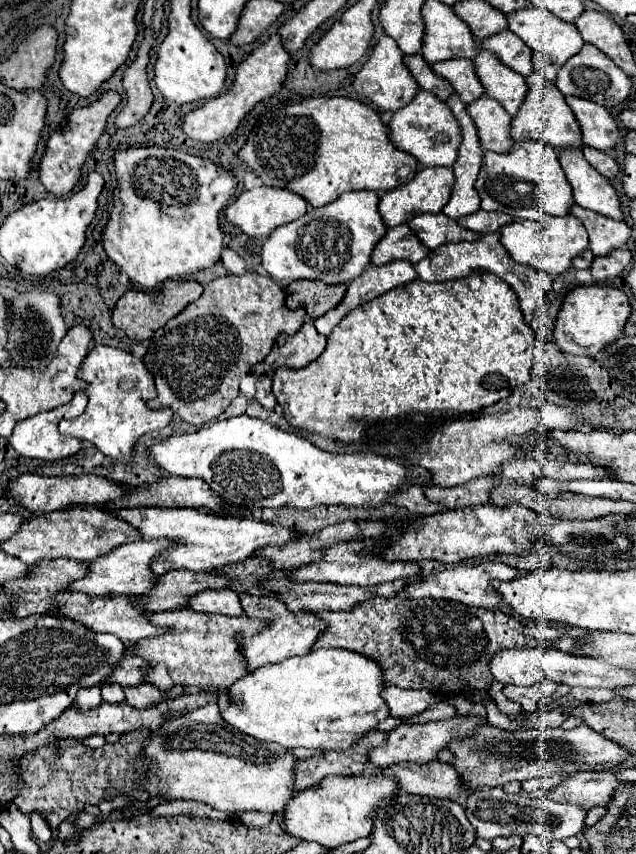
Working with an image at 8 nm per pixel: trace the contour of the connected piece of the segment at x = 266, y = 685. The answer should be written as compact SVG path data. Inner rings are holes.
M323 648L305 656L287 658L279 664L259 666L255 672L243 676L229 688L231 708L223 710L221 716L235 730L263 742L277 742L287 750L297 746L315 750L349 748L349 744L355 744L365 732L375 730L377 722L389 718L389 710L379 696L383 688L381 668L377 668L373 660L365 660L365 656L357 656L355 652Z

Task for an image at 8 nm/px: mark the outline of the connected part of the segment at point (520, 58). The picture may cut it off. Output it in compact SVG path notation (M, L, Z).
M501 30L493 36L481 40L481 46L493 52L505 66L515 70L521 76L529 76L533 72L533 60L527 44L519 40L519 36L511 34L509 30Z

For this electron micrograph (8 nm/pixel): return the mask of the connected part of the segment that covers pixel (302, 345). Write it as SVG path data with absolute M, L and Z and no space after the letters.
M305 322L297 334L281 334L275 344L271 354L259 362L253 372L255 374L273 374L275 368L279 366L289 366L289 368L303 368L309 362L313 362L321 352L325 350L325 336L321 336L313 322Z

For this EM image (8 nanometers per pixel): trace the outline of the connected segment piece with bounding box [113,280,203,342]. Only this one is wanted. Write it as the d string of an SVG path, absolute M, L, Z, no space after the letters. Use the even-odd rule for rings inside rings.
M169 280L169 282L163 284L161 290L155 290L155 292L129 290L119 298L119 302L113 310L113 324L115 324L115 328L123 330L135 342L147 340L155 334L155 330L165 326L167 320L175 318L187 304L195 302L201 294L203 294L203 288L195 280L179 280L179 282Z

